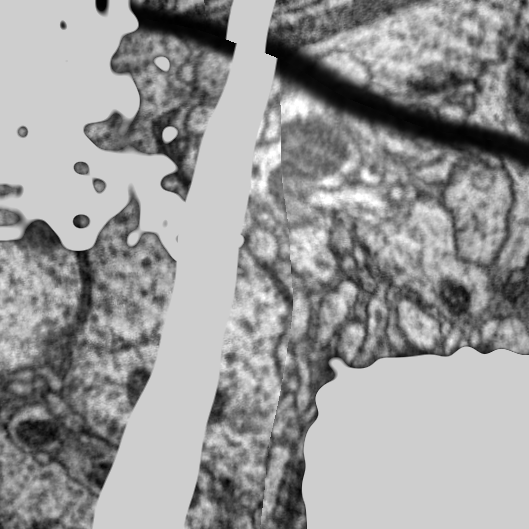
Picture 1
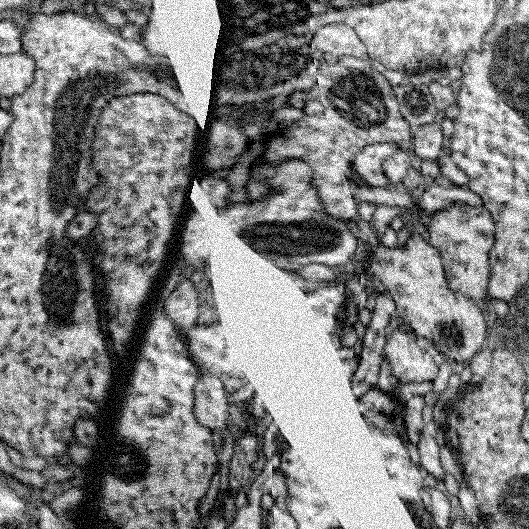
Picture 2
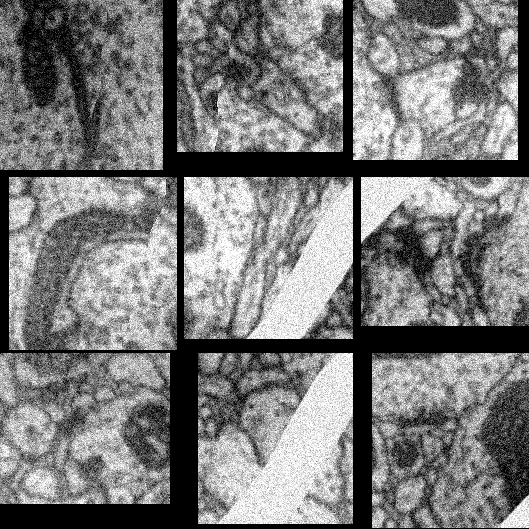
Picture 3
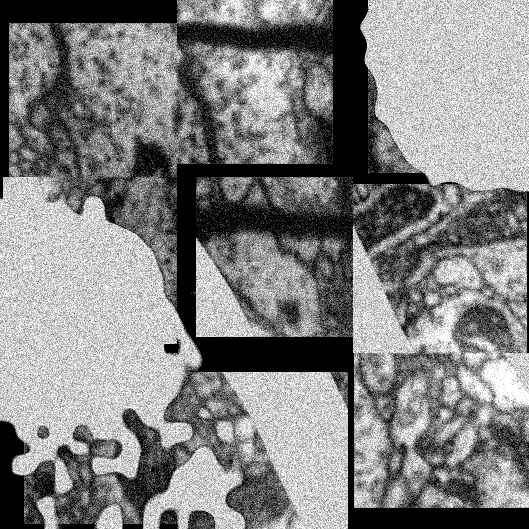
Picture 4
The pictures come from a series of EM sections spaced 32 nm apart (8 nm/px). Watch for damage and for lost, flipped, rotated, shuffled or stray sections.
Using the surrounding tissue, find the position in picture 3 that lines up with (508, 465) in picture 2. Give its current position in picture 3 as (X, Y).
(523, 285)

